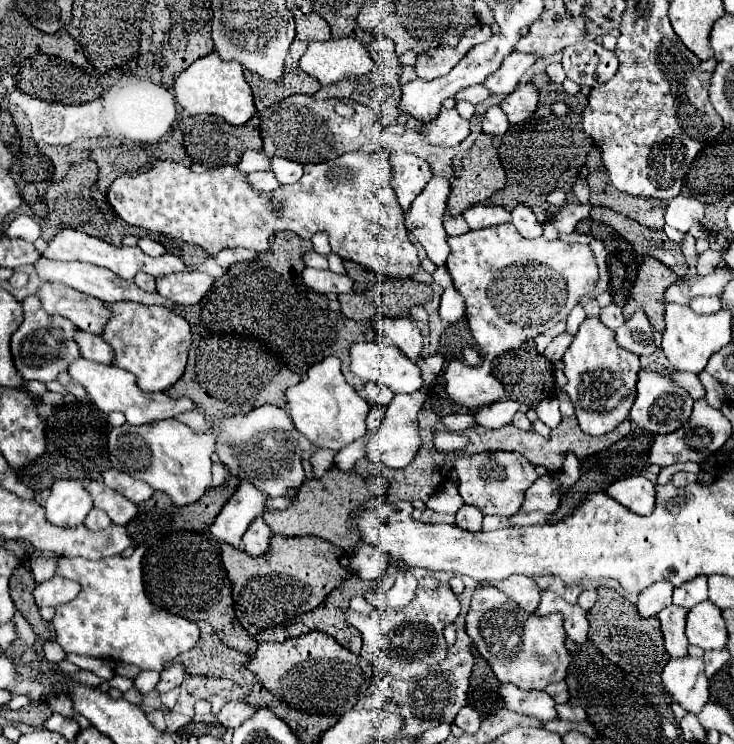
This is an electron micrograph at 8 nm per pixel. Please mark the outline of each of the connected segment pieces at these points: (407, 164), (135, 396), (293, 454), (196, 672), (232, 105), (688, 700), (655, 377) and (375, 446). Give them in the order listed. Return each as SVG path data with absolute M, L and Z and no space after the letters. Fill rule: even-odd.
M393 152L391 154L391 186L399 198L399 204L403 210L411 206L417 194L425 188L425 184L431 180L431 168L429 164L407 152Z
M75 358L69 366L67 366L67 374L71 376L73 382L81 384L91 402L105 414L109 412L123 412L129 424L149 424L155 420L165 420L165 418L175 418L179 412L191 410L195 408L193 402L189 402L189 398L169 398L163 392L143 392L137 388L135 378L131 372L115 368L115 366L107 366L107 364L99 364L99 362L91 362L85 358Z
M261 406L245 416L237 418L213 418L213 426L219 432L217 454L229 472L237 478L253 482L261 492L275 496L285 496L291 488L297 492L305 480L301 468L301 456L297 456L297 430L291 416L277 406Z
M197 622L197 626L199 626L199 630L201 630L201 638L199 638L197 646L195 646L193 650L189 650L187 654L183 654L181 658L175 658L175 660L171 660L169 664L165 664L165 668L171 666L171 664L181 664L181 666L185 668L187 676L215 676L215 678L229 678L229 680L237 682L239 686L251 686L251 684L257 682L255 674L249 672L249 670L245 670L245 664L249 662L249 656L247 656L247 654L237 652L237 650L225 646L225 644L217 638L217 634L213 632L213 628L211 628L207 622Z
M211 52L195 60L187 70L183 70L173 84L173 90L175 90L177 102L191 116L215 114L215 116L221 116L227 124L241 126L255 114L251 88L243 78L243 66L239 62L223 62L217 52Z
M671 658L661 678L667 696L687 712L697 714L709 702L709 682L701 658Z
M645 370L639 372L637 398L629 412L629 418L635 426L651 434L669 434L681 428L689 420L691 410L693 410L693 400L687 394L681 394L667 378L653 372L645 372Z
M421 392L395 394L385 412L385 420L383 420L379 432L375 432L367 438L367 456L365 458L371 462L377 462L377 464L383 464L387 468L407 466L415 458L415 454L421 446L421 440L417 434L417 412L421 410L423 402L425 402L425 394L421 394Z

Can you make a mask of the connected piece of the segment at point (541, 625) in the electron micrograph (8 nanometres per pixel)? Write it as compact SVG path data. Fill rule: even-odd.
M487 582L473 594L467 614L467 634L499 682L515 684L521 690L543 690L551 682L561 682L567 674L571 656L563 644L563 618L559 614L529 614Z

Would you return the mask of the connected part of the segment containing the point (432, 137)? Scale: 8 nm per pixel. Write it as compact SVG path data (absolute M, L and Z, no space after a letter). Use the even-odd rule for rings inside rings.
M441 108L433 120L421 124L419 134L423 140L427 140L433 146L451 148L461 144L469 136L469 122L463 120L457 114L457 110Z

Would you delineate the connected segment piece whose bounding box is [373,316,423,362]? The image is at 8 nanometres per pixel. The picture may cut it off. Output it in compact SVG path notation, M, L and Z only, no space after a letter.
M379 318L373 322L377 326L377 330L381 330L385 334L385 338L389 338L407 358L411 358L413 362L417 362L421 356L421 346L423 346L423 336L419 332L419 328L415 326L413 320L409 318Z

